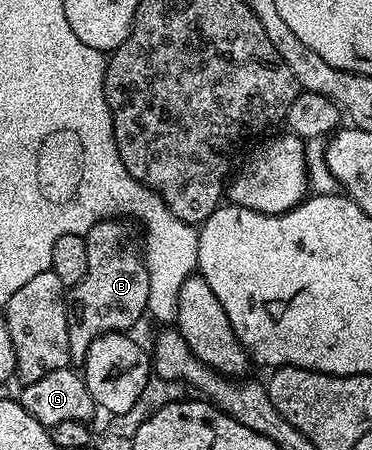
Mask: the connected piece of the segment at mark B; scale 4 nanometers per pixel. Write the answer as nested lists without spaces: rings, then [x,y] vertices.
[[[112,218],[97,222],[85,234],[89,250],[89,270],[76,288],[67,296],[67,325],[69,326],[69,354],[72,361],[81,362],[87,357],[89,346],[99,336],[110,332],[126,333],[147,312],[149,274],[146,272],[144,257],[141,255],[141,240],[137,228],[130,219]]]

